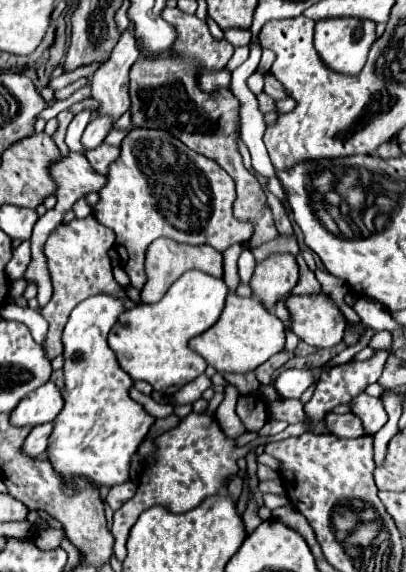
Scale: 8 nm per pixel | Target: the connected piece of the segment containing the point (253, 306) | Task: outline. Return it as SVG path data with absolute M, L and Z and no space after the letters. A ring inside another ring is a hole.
M232 245L224 251L224 281L228 285L226 305L222 309L220 319L202 335L194 337L188 345L192 351L200 353L208 365L212 365L218 373L250 373L262 363L266 363L274 353L284 349L284 325L272 315L258 299L238 297L236 287L240 285L238 277L238 255L246 245Z

